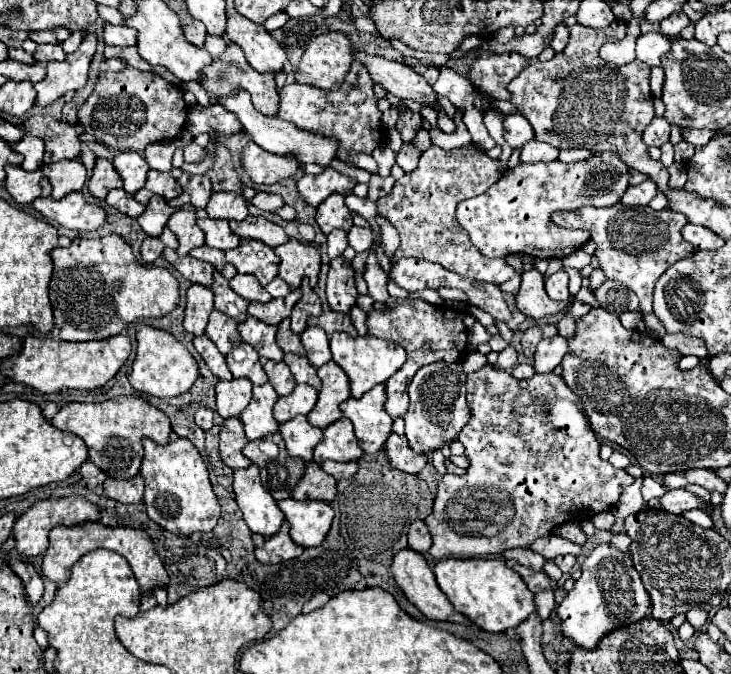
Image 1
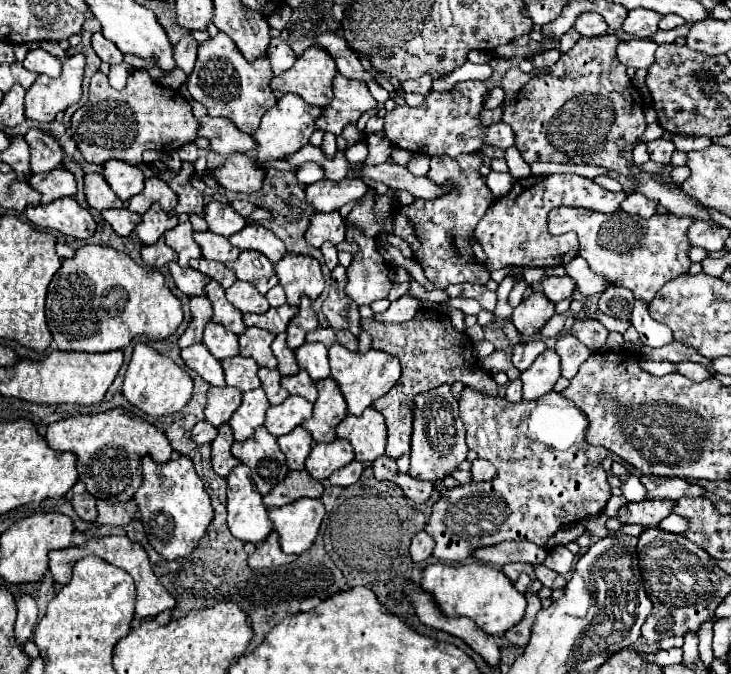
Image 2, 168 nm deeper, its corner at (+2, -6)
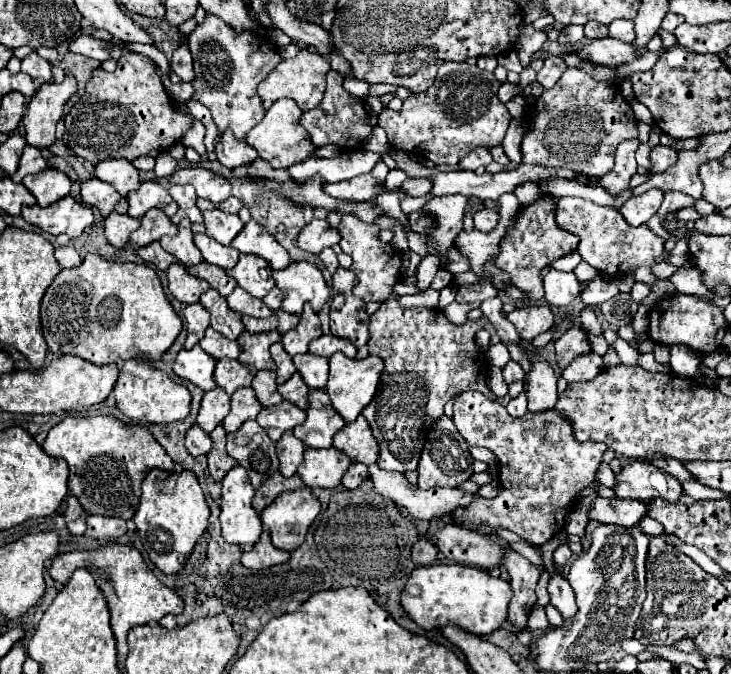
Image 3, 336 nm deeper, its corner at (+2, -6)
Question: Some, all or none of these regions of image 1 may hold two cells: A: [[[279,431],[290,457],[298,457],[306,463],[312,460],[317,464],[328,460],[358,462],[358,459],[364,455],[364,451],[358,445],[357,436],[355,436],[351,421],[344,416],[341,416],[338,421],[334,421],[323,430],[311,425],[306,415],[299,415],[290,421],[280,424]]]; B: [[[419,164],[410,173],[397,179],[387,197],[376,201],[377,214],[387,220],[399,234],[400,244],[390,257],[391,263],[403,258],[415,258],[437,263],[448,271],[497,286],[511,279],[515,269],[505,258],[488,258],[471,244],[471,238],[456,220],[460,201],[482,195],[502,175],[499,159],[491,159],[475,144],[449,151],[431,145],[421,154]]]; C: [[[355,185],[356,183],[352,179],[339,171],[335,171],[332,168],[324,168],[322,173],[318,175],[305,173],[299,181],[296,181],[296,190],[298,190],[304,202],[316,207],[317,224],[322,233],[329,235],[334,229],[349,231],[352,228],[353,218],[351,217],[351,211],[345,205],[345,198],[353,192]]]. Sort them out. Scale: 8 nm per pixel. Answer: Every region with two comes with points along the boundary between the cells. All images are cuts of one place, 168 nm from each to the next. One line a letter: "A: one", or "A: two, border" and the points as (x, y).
A: two, border (324, 430), (322, 438), (313, 449), (312, 459)
B: one
C: two, border (345, 196), (342, 193), (332, 192), (316, 207)

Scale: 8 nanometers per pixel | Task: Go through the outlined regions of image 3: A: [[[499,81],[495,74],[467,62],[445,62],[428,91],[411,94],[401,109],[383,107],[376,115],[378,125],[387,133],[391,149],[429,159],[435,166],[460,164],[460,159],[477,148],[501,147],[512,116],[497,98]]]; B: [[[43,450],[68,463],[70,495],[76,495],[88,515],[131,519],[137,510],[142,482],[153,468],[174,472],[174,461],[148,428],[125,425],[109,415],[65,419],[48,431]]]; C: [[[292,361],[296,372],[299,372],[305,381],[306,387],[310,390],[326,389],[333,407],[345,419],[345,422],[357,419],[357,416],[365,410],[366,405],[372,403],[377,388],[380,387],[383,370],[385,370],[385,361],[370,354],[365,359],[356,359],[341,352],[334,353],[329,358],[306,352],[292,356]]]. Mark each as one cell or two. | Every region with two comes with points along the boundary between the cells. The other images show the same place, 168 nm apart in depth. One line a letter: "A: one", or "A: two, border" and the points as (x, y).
A: one
B: one
C: two, border (328, 358), (327, 381), (323, 387)

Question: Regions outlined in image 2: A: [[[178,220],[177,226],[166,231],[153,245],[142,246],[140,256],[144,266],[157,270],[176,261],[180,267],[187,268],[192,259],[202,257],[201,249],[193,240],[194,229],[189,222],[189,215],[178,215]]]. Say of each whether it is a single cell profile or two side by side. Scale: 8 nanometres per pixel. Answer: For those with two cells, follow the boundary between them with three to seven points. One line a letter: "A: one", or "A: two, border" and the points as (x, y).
A: two, border (162, 238), (161, 240), (176, 254), (176, 262)

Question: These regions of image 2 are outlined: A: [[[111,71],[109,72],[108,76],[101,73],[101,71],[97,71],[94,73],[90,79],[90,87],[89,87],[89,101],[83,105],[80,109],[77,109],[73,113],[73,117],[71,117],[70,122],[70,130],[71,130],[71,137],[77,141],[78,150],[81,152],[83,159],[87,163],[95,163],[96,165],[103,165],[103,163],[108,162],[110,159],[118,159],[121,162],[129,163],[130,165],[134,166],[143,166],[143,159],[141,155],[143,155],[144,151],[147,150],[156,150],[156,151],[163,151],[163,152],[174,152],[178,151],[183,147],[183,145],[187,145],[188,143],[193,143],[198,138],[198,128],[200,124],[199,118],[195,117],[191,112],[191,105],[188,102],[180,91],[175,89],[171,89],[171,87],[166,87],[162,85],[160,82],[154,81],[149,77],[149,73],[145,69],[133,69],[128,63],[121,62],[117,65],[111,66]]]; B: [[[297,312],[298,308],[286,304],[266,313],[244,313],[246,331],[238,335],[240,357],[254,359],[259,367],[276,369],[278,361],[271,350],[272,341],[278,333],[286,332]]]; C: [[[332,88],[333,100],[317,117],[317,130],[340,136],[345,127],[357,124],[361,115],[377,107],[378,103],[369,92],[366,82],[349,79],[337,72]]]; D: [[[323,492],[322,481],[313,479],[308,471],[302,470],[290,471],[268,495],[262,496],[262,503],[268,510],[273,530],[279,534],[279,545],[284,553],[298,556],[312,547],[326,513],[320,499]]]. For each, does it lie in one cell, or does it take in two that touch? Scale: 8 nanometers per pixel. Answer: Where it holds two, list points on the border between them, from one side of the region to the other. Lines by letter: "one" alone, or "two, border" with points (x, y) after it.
A: two, border (134, 69), (126, 77), (124, 86), (119, 89), (114, 88), (108, 82), (108, 76)
B: two, border (246, 328), (248, 326), (259, 326), (275, 335)
C: one
D: two, border (319, 498), (304, 496), (293, 502), (288, 502), (281, 506), (272, 506), (267, 509)

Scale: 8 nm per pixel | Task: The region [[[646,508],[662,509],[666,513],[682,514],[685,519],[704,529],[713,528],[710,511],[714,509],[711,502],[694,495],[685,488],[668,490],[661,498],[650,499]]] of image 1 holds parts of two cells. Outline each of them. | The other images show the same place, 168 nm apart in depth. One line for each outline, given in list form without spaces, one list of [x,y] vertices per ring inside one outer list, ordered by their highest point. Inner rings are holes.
[[[685,488],[668,490],[661,498],[650,499],[646,502],[646,508],[662,509],[666,513],[676,515],[683,514],[691,509],[712,511],[714,505],[706,502],[701,497],[694,495]]]
[[[691,509],[689,511],[684,512],[683,517],[691,521],[691,523],[695,523],[695,525],[699,525],[704,529],[713,528],[713,518],[710,511],[702,510],[702,509]]]

